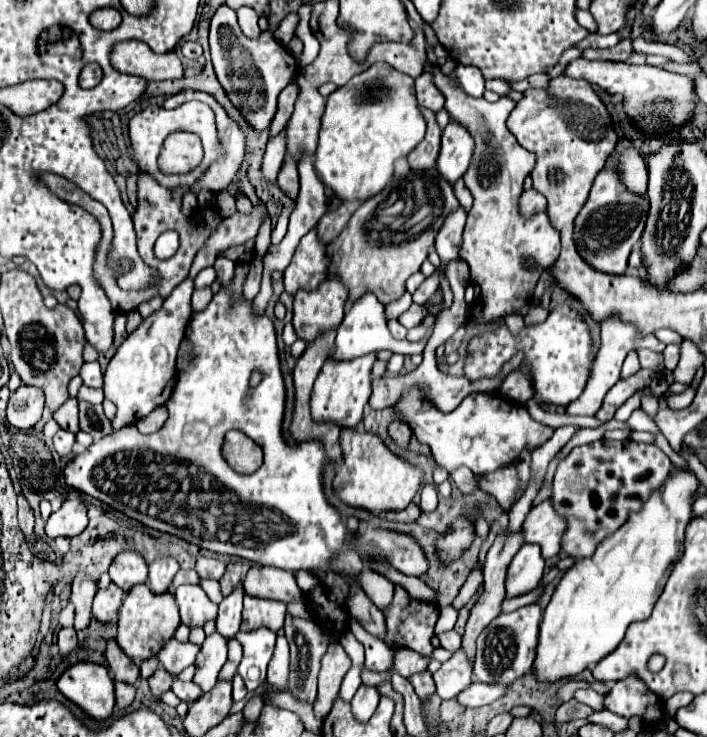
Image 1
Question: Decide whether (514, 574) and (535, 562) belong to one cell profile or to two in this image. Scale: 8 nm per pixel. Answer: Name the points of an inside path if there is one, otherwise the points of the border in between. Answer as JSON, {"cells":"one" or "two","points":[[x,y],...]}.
{"cells":"one","points":[[528,569]]}

